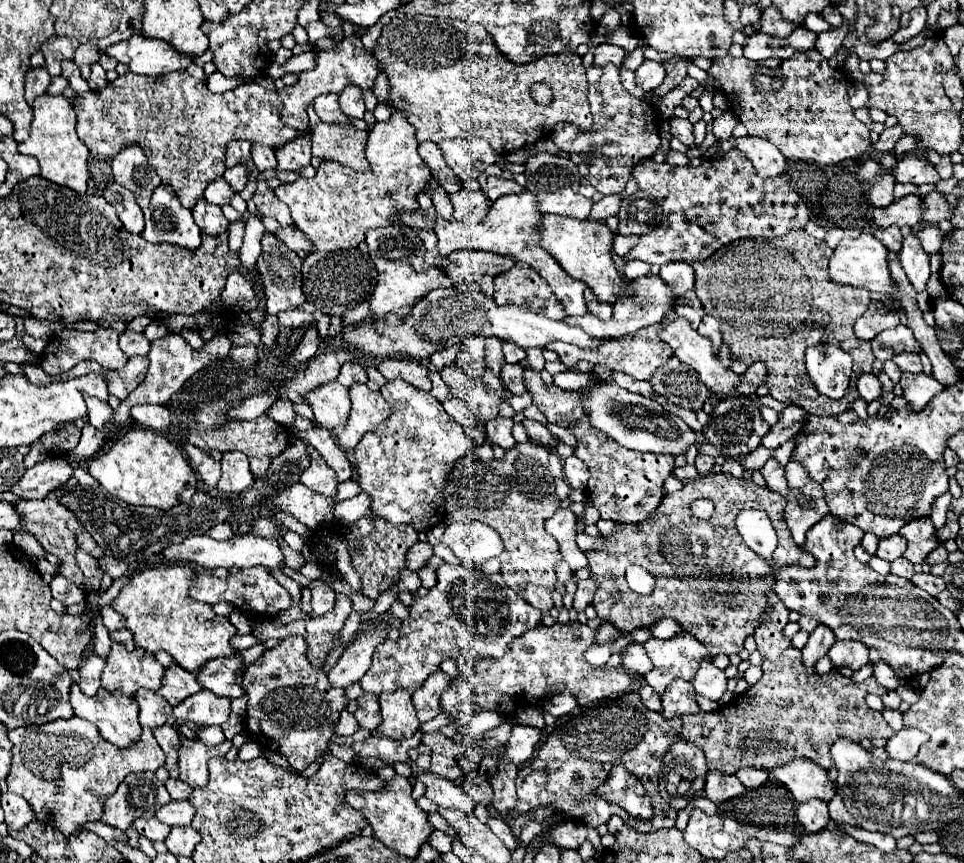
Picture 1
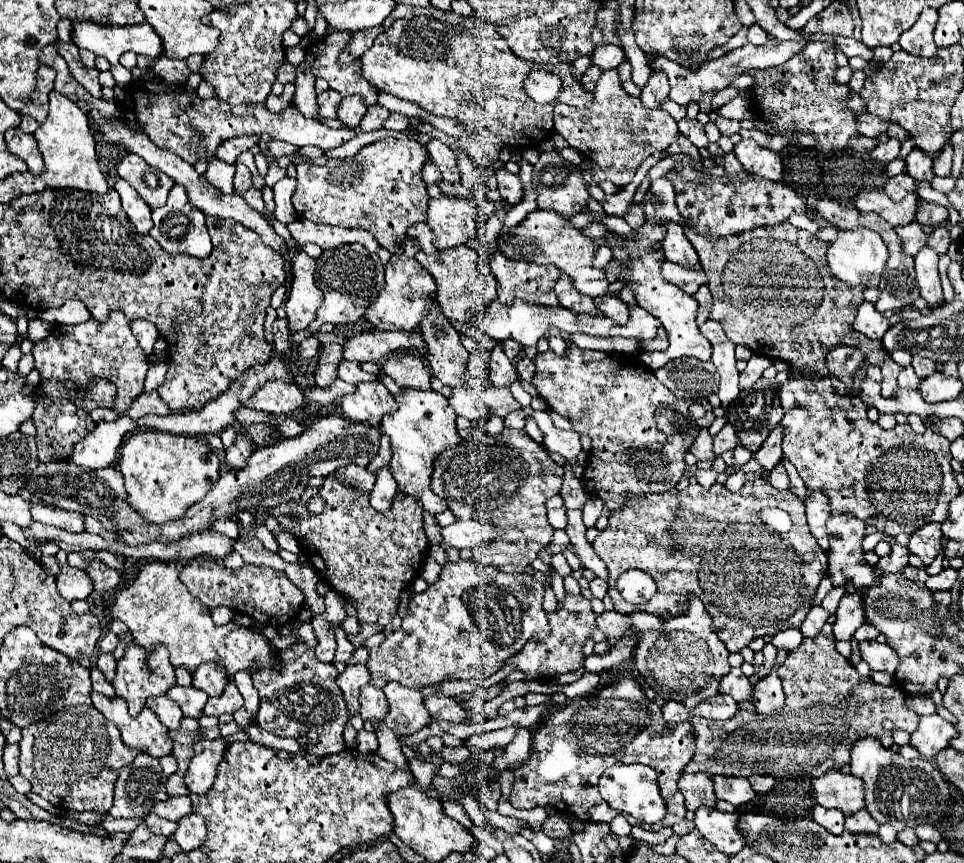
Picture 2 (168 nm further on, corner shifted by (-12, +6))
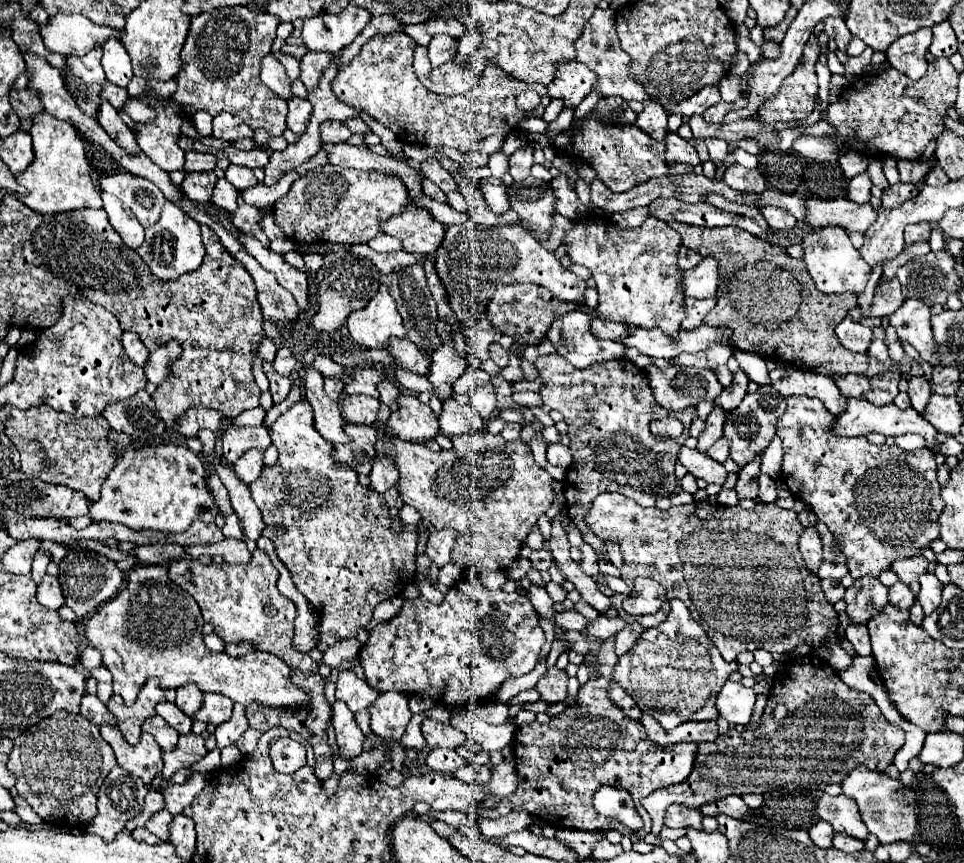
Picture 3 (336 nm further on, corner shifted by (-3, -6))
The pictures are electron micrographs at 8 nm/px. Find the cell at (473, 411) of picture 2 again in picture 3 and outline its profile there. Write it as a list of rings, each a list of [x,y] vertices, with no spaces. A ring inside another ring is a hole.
[[[446,399],[442,403],[440,415],[440,433],[446,437],[456,437],[472,431],[480,431],[484,421],[470,405],[460,405],[454,399]]]

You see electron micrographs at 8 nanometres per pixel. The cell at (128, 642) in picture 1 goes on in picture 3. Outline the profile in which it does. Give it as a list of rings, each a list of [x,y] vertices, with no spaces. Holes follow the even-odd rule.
[[[84,647],[80,653],[78,653],[78,661],[84,669],[94,669],[94,667],[100,667],[100,653],[94,651],[94,647]]]

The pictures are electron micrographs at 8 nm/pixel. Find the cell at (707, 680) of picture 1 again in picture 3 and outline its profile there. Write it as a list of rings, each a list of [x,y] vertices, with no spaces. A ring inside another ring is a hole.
[[[726,681],[722,691],[718,693],[716,707],[720,717],[730,721],[732,725],[748,725],[754,701],[756,701],[754,689],[746,689],[742,683]]]

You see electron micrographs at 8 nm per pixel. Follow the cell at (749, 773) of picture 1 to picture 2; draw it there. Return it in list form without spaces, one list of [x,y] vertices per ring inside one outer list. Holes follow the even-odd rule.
[[[755,773],[755,775],[749,777],[749,783],[753,785],[753,789],[757,793],[767,793],[767,791],[771,791],[775,779],[771,775],[759,775],[759,773]]]

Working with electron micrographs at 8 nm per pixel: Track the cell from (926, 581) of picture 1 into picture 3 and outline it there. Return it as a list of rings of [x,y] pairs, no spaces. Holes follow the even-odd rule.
[[[924,573],[920,575],[920,595],[918,601],[924,607],[924,615],[930,615],[938,605],[940,605],[940,593],[942,593],[942,583],[934,573]]]

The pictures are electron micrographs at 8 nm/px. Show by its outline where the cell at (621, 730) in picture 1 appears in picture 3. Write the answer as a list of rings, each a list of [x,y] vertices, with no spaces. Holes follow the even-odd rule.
[[[614,637],[606,639],[596,655],[598,677],[584,683],[576,695],[576,701],[566,707],[564,713],[540,725],[538,721],[522,723],[516,727],[512,749],[516,761],[518,789],[514,795],[500,799],[492,809],[484,805],[472,805],[468,813],[480,813],[480,817],[498,819],[510,811],[528,811],[540,821],[550,823],[556,829],[582,829],[582,831],[604,831],[612,829],[614,821],[604,819],[592,805],[594,791],[602,785],[626,789],[636,805],[644,827],[638,831],[640,839],[650,833],[650,815],[642,807],[640,799],[656,789],[682,783],[688,779],[698,745],[676,743],[672,747],[660,747],[652,743],[640,721],[628,719],[622,709],[610,703],[608,685],[612,683],[612,669],[618,661],[614,651]]]

